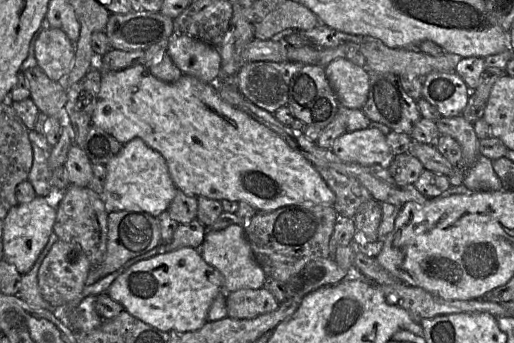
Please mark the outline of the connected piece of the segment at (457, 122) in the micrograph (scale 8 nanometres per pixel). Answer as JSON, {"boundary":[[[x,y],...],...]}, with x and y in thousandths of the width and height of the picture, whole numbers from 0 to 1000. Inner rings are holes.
{"boundary":[[[901,335],[883,341],[858,338],[848,367],[858,394],[872,394],[883,402],[899,434],[899,472],[895,490],[881,507],[872,510],[877,545],[901,536],[905,493],[916,487],[932,461],[932,405],[922,382],[920,362],[912,359]]]}

